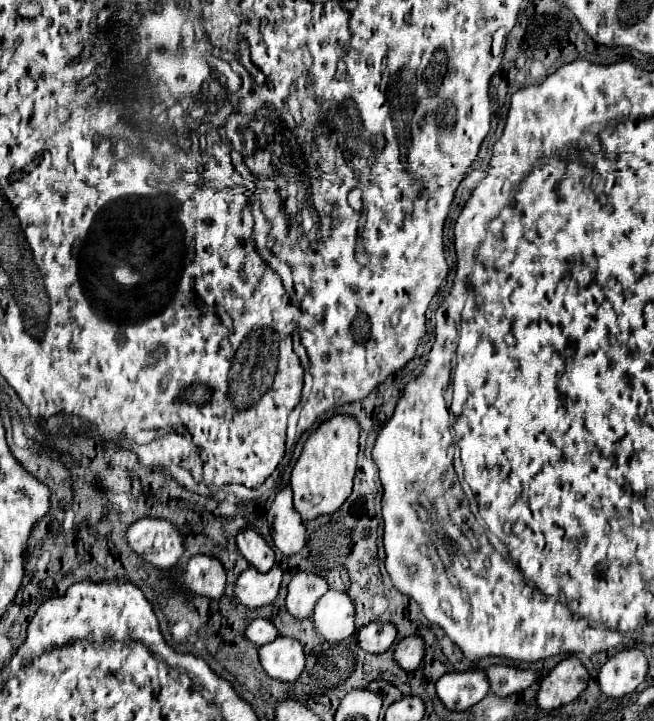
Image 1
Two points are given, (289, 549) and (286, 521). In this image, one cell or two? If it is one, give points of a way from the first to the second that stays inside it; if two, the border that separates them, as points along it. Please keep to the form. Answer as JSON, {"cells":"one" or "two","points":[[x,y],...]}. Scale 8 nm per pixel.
{"cells":"one","points":[[292,535]]}

